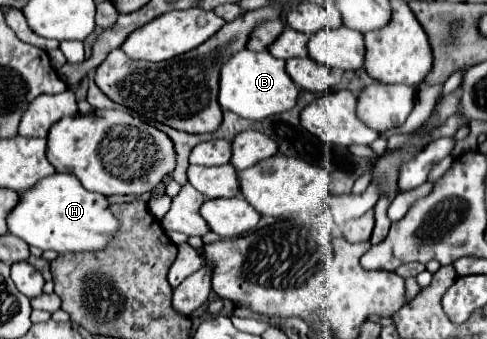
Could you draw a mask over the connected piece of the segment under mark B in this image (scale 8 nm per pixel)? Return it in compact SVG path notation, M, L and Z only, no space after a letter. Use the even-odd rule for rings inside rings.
M240 51L230 59L220 71L220 95L218 103L222 109L228 109L244 119L262 121L270 115L278 115L296 107L302 89L290 79L286 73L286 61L276 59L270 53L254 53L254 51Z

